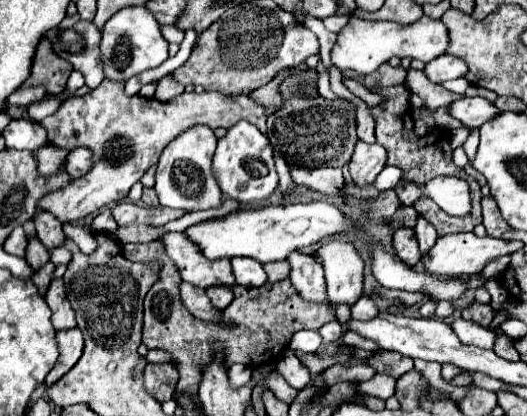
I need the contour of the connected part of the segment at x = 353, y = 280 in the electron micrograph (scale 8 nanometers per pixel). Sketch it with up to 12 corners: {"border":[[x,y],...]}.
{"border":[[341,234],[319,242],[331,304],[355,304],[365,262]]}

